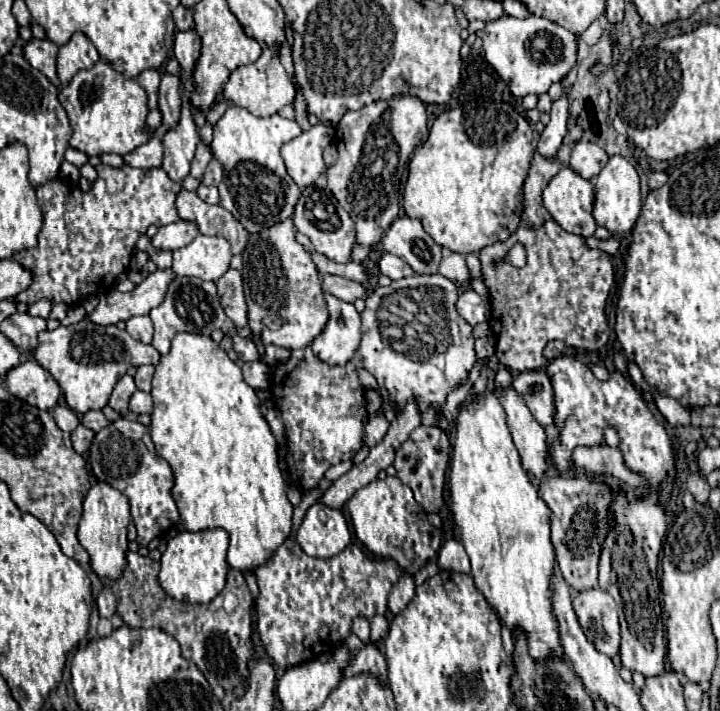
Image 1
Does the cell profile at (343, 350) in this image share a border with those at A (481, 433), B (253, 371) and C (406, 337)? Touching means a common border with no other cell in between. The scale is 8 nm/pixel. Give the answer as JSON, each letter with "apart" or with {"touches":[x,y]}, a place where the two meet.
{"A":"apart","B":"apart","C":{"touches":[361,337]}}

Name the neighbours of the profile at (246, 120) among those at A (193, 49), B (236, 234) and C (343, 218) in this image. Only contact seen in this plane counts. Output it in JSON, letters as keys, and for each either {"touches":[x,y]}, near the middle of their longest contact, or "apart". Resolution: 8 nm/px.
{"A":"apart","B":{"touches":[235,218]},"C":{"touches":[296,202]}}

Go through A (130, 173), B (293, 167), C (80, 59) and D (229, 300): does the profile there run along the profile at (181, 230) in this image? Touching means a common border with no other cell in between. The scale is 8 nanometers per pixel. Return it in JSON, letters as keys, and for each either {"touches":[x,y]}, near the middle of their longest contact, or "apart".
{"A":{"touches":[168,223]},"B":"apart","C":"apart","D":"apart"}

